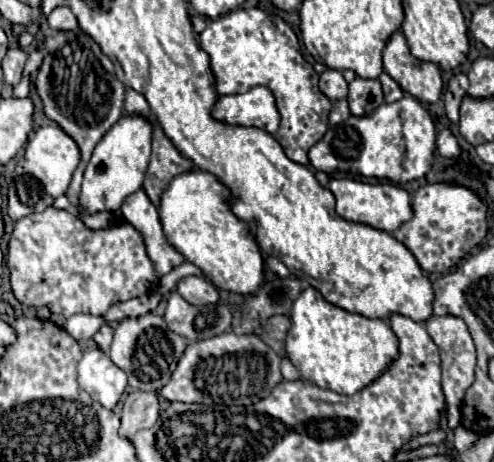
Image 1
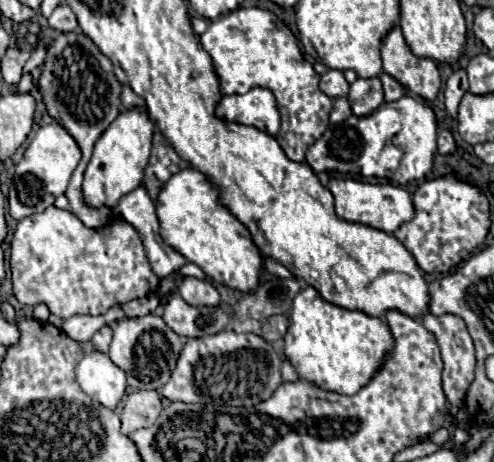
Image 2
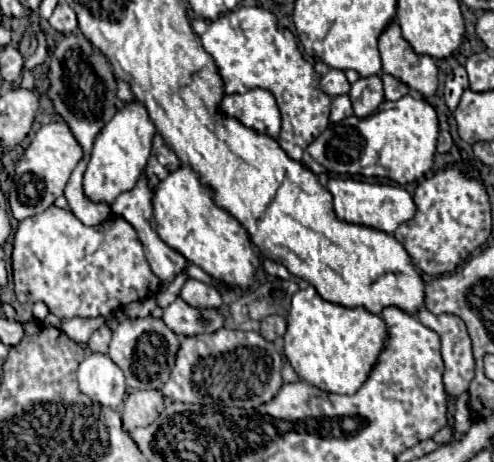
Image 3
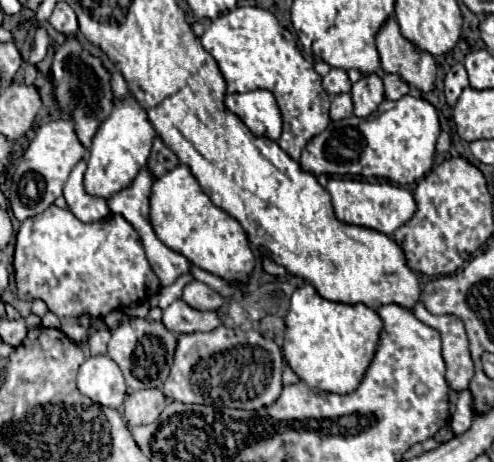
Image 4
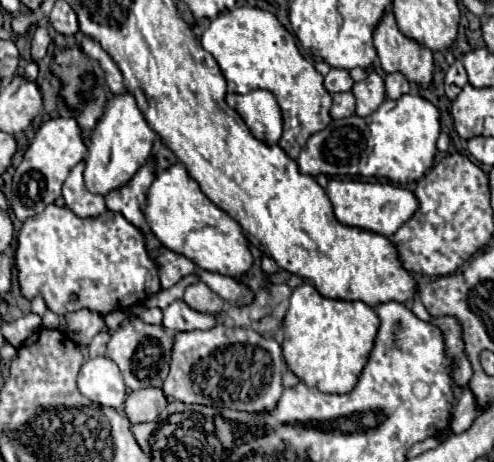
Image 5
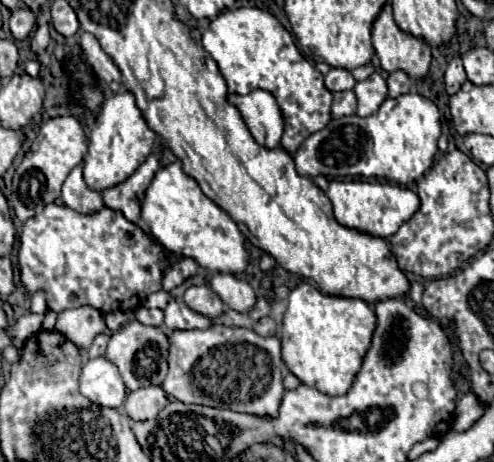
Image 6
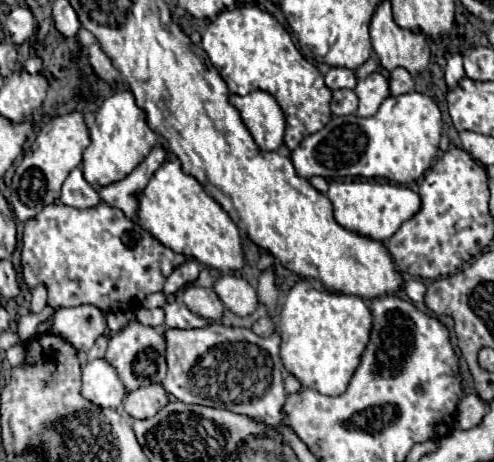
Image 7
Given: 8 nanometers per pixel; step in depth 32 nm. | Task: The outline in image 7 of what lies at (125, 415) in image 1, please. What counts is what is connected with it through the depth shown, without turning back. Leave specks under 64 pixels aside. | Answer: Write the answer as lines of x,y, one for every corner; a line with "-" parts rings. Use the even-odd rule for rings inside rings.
150,384
150,386
138,388
134,392
128,392
128,396
124,400
126,412
138,420
152,418
166,404
168,404
168,394
162,388
162,384

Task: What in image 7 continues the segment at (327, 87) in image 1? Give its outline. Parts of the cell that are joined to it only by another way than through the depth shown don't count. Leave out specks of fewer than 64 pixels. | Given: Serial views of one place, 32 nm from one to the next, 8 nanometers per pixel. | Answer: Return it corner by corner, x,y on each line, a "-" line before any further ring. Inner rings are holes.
330,68
326,74
326,86
330,90
342,90
342,88
354,88
356,86
356,76
348,68

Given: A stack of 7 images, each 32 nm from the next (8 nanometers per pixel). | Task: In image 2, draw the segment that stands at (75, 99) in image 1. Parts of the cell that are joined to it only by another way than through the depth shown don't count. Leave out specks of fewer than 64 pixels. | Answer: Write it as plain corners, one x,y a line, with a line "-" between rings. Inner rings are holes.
80,30
66,32
66,34
60,32
46,46
46,60
38,78
38,88
40,88
48,114
70,132
70,136
78,142
82,150
82,160
72,174
72,180
66,190
66,198
70,200
74,214
88,228
102,228
108,224
112,210
110,208
94,210
82,202
82,174
92,156
92,148
96,140
104,134
104,128
108,128
108,124
112,124
112,120
116,120
116,116
122,110
122,102
120,102
122,84
114,76
112,62
100,52
100,48
96,48
96,44
92,44
92,40
88,40
88,36
84,36
84,32
-
98,214
100,214
100,220
98,220

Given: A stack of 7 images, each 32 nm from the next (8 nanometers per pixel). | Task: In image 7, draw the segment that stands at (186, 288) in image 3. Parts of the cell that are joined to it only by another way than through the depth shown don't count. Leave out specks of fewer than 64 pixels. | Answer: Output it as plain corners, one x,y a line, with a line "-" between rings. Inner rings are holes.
190,286
186,288
184,296
182,296
184,304
198,316
206,318
206,320
220,320
224,314
224,304
222,300
216,296
216,292
212,288
202,288
202,286

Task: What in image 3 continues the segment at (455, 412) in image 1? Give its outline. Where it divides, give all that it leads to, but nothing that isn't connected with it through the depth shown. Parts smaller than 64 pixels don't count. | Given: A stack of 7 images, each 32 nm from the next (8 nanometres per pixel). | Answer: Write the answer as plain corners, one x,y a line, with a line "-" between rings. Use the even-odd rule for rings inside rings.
426,308
418,312
418,320
440,336
444,360
444,388
450,398
458,400
474,378
472,342
466,332
464,320
452,314
434,316

